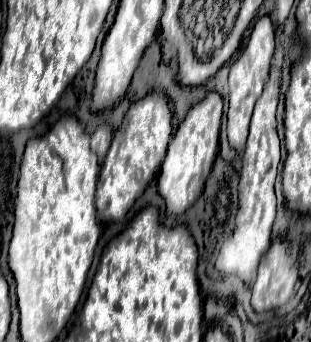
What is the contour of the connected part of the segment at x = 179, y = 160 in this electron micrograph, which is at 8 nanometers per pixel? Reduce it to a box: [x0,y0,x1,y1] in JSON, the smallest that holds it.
[157,93,223,215]

